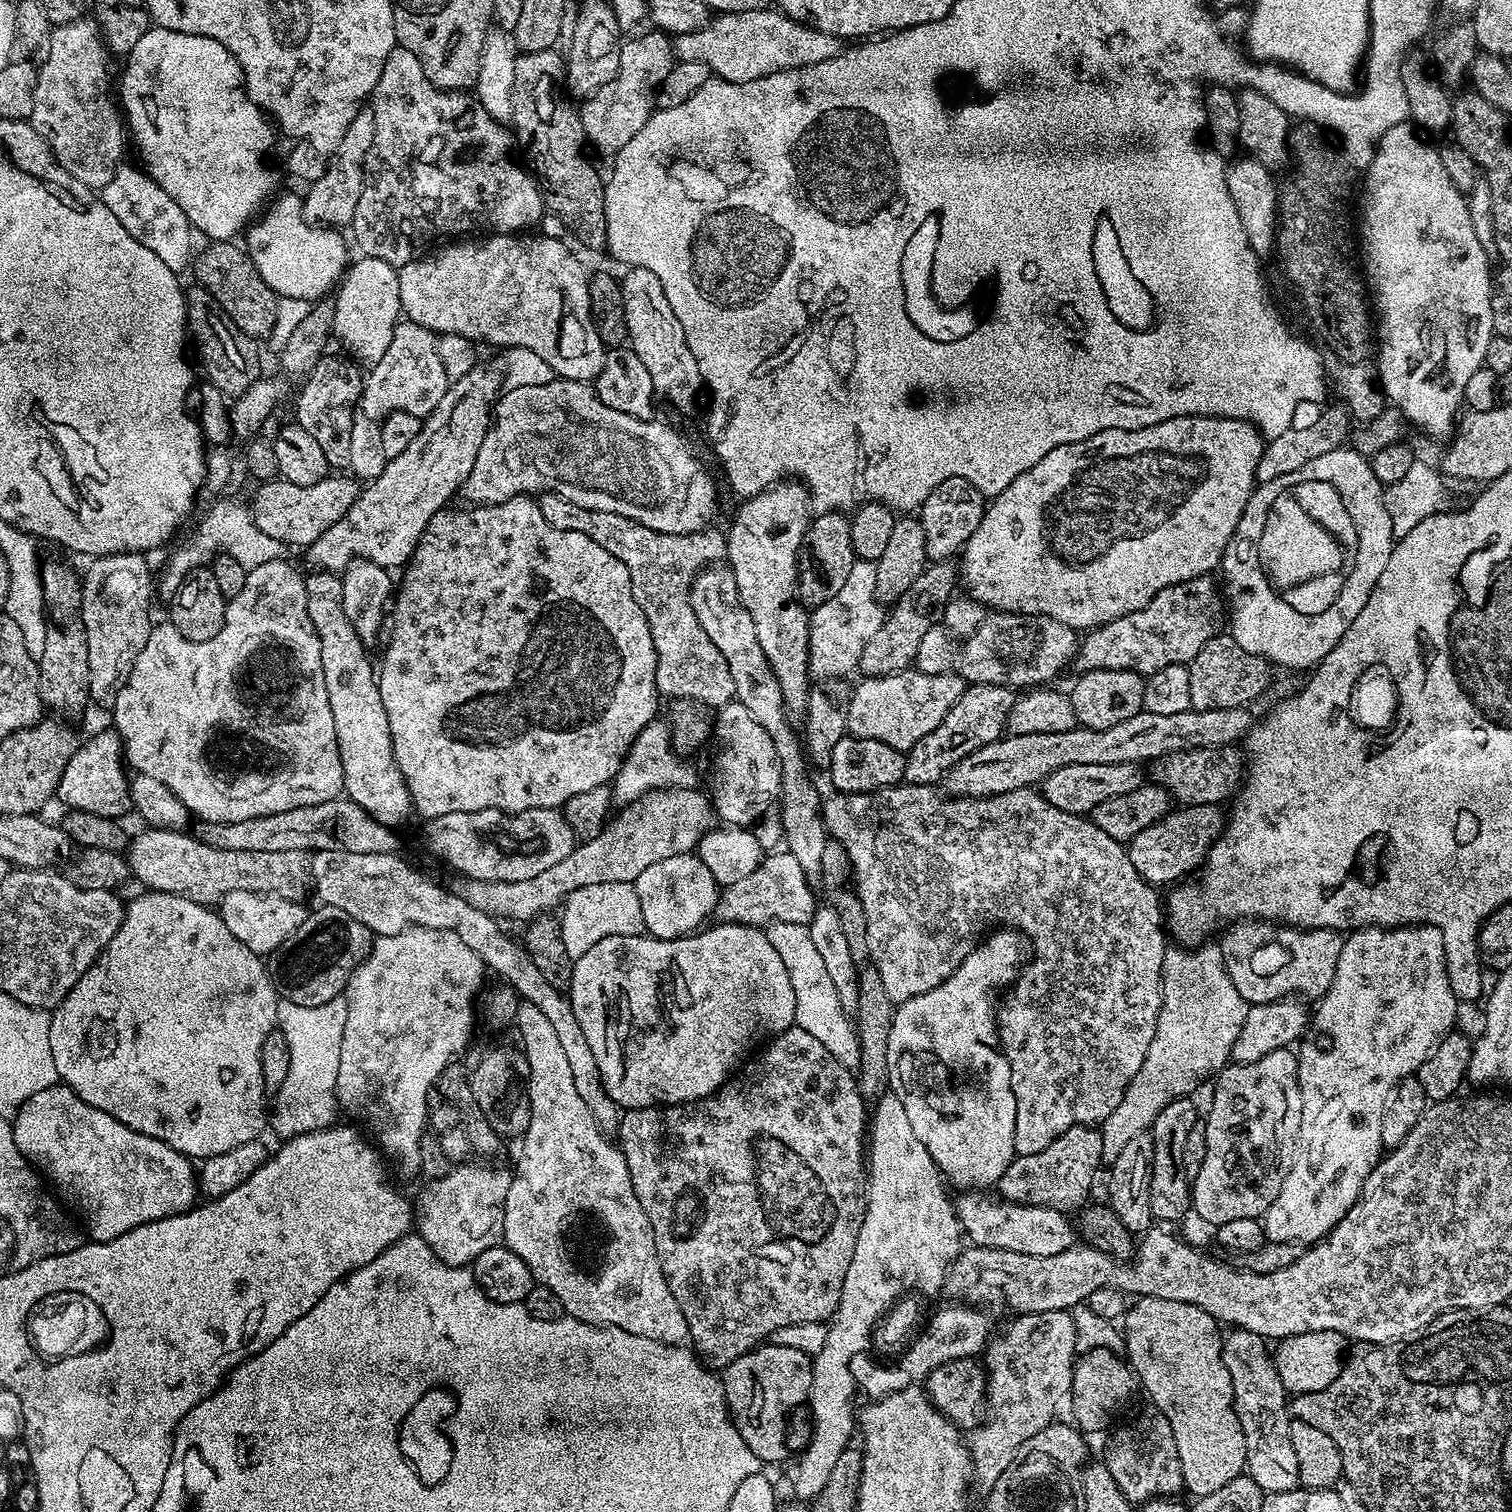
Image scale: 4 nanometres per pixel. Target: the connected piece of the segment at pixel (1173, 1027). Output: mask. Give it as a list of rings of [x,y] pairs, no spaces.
[[[1206,942],[1195,948],[1168,946],[1165,950],[1162,987],[1162,1006],[1158,1014],[1158,1030],[1154,1030],[1154,1042],[1150,1042],[1150,1050],[1146,1050],[1146,1062],[1142,1062],[1142,1070],[1134,1074],[1122,1102],[1114,1109],[1114,1114],[1099,1125],[1102,1134],[1103,1163],[1111,1166],[1122,1154],[1122,1149],[1138,1134],[1151,1129],[1154,1118],[1170,1106],[1170,1102],[1183,1100],[1193,1095],[1192,1091],[1203,1080],[1211,1081],[1232,1060],[1232,1047],[1238,1034],[1242,1034],[1242,1024],[1248,1017],[1249,1005],[1238,994],[1234,982],[1230,982],[1230,974],[1226,974],[1226,966],[1222,958],[1219,943]]]

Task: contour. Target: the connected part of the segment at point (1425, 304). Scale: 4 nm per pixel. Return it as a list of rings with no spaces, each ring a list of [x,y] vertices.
[[[1405,122],[1398,126],[1390,126],[1390,130],[1386,130],[1379,142],[1376,143],[1376,153],[1370,162],[1366,179],[1362,184],[1365,192],[1372,194],[1372,196],[1366,197],[1368,209],[1366,210],[1366,219],[1364,219],[1364,230],[1365,239],[1368,242],[1368,257],[1370,258],[1374,294],[1380,300],[1380,309],[1375,313],[1378,317],[1378,356],[1380,352],[1378,371],[1380,373],[1380,386],[1384,390],[1385,397],[1395,407],[1399,408],[1409,425],[1417,424],[1428,436],[1445,436],[1445,438],[1448,438],[1454,432],[1452,412],[1457,411],[1456,413],[1459,413],[1461,411],[1466,382],[1470,379],[1473,367],[1483,365],[1486,358],[1486,348],[1494,335],[1492,315],[1490,314],[1493,273],[1490,268],[1488,272],[1490,255],[1482,248],[1482,243],[1478,242],[1477,235],[1474,234],[1465,193],[1458,191],[1454,182],[1450,182],[1450,177],[1446,175],[1446,169],[1442,166],[1439,151],[1435,147],[1432,149],[1426,141],[1419,140],[1416,135],[1418,135],[1417,129],[1411,123]]]

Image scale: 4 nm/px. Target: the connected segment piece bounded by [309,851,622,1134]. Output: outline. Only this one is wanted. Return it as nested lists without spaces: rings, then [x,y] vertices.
[[[349,851],[313,853],[309,871],[314,892],[323,905],[334,906],[357,918],[376,936],[389,936],[418,927],[446,929],[462,937],[466,946],[482,958],[491,973],[498,974],[518,997],[538,1006],[538,1010],[546,1014],[558,1034],[558,1043],[566,1053],[566,1063],[570,1066],[570,1074],[574,1074],[574,1086],[582,1102],[590,1106],[590,1114],[594,1114],[594,1122],[601,1132],[615,1133],[620,1126],[622,1109],[604,1089],[598,1061],[590,1051],[590,1042],[586,1042],[586,1034],[582,1034],[582,1026],[578,1026],[578,1018],[574,1018],[572,1001],[546,982],[525,947],[519,941],[514,942],[500,928],[501,923],[495,917],[468,906],[447,887],[435,885],[399,856],[395,853],[351,854]]]

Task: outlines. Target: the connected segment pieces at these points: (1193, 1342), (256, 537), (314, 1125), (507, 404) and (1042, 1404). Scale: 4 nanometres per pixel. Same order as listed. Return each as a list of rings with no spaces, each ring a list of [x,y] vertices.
[[[1145,1296],[1137,1299],[1136,1304],[1127,1309],[1124,1316],[1123,1329],[1125,1335],[1125,1355],[1129,1367],[1135,1374],[1137,1381],[1145,1388],[1153,1404],[1155,1411],[1160,1412],[1170,1422],[1170,1430],[1174,1430],[1174,1446],[1178,1446],[1178,1458],[1182,1466],[1182,1478],[1184,1479],[1184,1488],[1193,1492],[1193,1497],[1199,1498],[1206,1494],[1214,1494],[1214,1490],[1222,1490],[1226,1482],[1234,1482],[1246,1468],[1248,1455],[1246,1454],[1246,1438],[1242,1434],[1242,1426],[1238,1422],[1236,1413],[1236,1399],[1232,1393],[1232,1383],[1230,1382],[1230,1370],[1226,1370],[1226,1362],[1222,1362],[1222,1328],[1221,1325],[1211,1316],[1206,1314],[1198,1306],[1190,1306],[1186,1302],[1170,1302],[1166,1298],[1154,1298]]]
[[[220,500],[200,520],[196,528],[196,537],[185,548],[180,548],[168,560],[164,573],[158,576],[158,592],[171,598],[180,591],[189,572],[194,568],[207,565],[213,556],[225,555],[242,562],[244,568],[262,566],[262,562],[288,560],[289,545],[278,538],[270,538],[270,534],[262,534],[252,517],[251,507],[240,500]]]
[[[343,995],[322,1002],[322,1006],[298,1006],[298,1002],[280,1000],[276,1005],[276,1028],[290,1046],[290,1074],[282,1090],[274,1093],[276,1112],[271,1113],[270,1128],[280,1138],[301,1136],[319,1128],[333,1127],[338,1113],[336,1079],[338,1054],[342,1054],[342,1030],[346,1030],[347,999]]]
[[[555,378],[545,385],[518,385],[512,386],[497,399],[494,405],[494,419],[491,421],[487,434],[482,438],[482,446],[478,446],[478,458],[474,458],[474,470],[466,478],[466,482],[460,487],[459,495],[465,496],[472,506],[481,504],[497,504],[506,502],[515,496],[535,497],[537,494],[557,492],[562,498],[574,502],[574,506],[582,506],[586,510],[598,510],[606,514],[622,514],[622,518],[630,518],[650,530],[658,530],[662,534],[694,534],[705,531],[708,524],[716,516],[716,480],[696,461],[692,448],[671,428],[663,424],[659,418],[643,420],[634,418],[630,414],[622,414],[622,410],[613,410],[606,406],[602,398],[598,398],[595,387],[587,380],[565,380]]]
[[[1071,1311],[1025,1312],[1015,1319],[1004,1336],[989,1340],[982,1353],[988,1377],[986,1415],[966,1440],[972,1456],[972,1475],[984,1490],[1002,1478],[1006,1466],[1014,1462],[1014,1454],[1022,1450],[1022,1442],[1057,1423],[1060,1407],[1072,1403],[1072,1370],[1078,1353]]]

